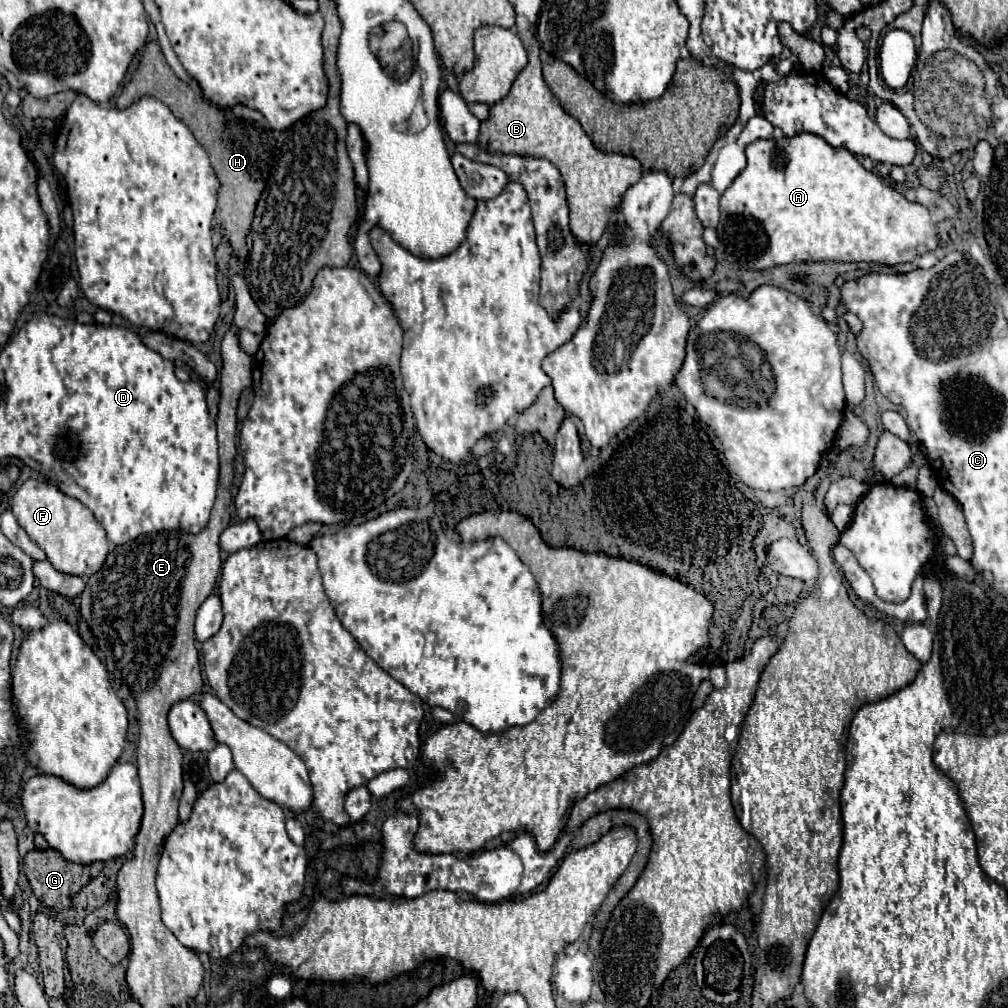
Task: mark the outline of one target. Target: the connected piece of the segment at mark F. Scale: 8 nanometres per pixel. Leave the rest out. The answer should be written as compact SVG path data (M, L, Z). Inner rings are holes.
M29 478L27 482L23 482L23 486L13 494L11 498L11 512L13 516L19 520L19 526L39 544L39 548L47 554L47 560L53 564L55 570L63 572L63 574L73 574L73 576L93 576L101 566L105 556L109 554L109 540L105 536L103 526L99 524L99 520L93 516L93 512L83 506L79 500L69 498L67 494L63 494L59 488L55 488L49 482L39 482Z

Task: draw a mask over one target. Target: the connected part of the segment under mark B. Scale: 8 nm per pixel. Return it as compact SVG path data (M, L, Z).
M521 16L517 20L517 34L527 50L529 62L513 82L509 94L491 106L489 120L481 122L478 144L492 154L517 154L551 160L561 172L567 188L567 204L571 210L569 228L581 244L593 246L615 216L625 190L641 178L641 164L633 156L607 154L593 146L581 124L561 108L547 88L541 76L539 42L535 40L535 32L529 30L527 20Z

